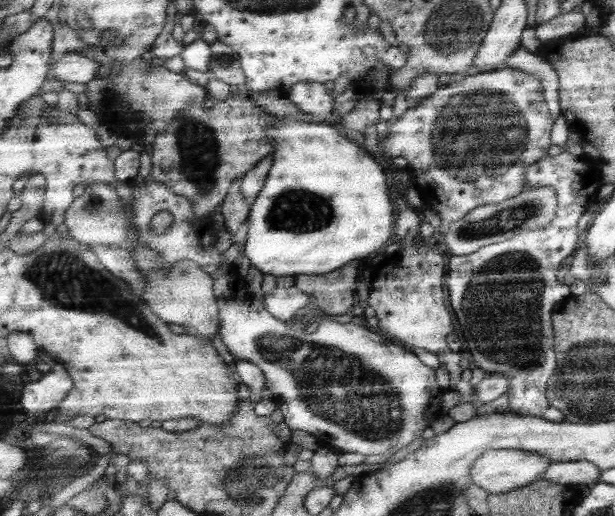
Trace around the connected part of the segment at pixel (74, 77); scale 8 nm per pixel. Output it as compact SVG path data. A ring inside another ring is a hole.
M74 52L74 54L66 54L64 58L58 58L56 66L52 70L56 72L56 78L60 82L86 84L86 82L98 78L100 64L82 52Z

